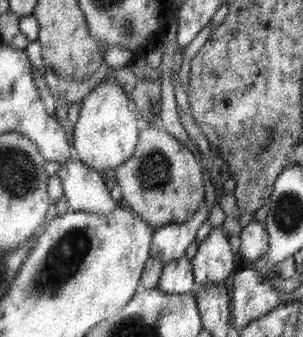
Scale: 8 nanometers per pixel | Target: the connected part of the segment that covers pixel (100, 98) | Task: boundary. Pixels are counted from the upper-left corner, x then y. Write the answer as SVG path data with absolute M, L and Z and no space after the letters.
M115 78L105 79L84 96L73 131L73 147L82 163L101 173L105 169L117 170L136 154L140 141L139 112L133 109L133 99Z

